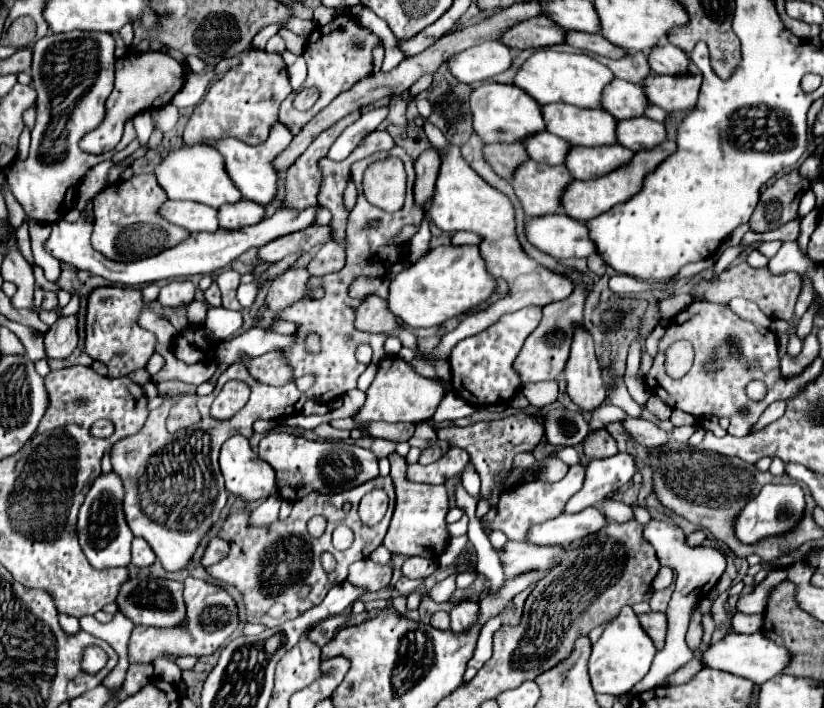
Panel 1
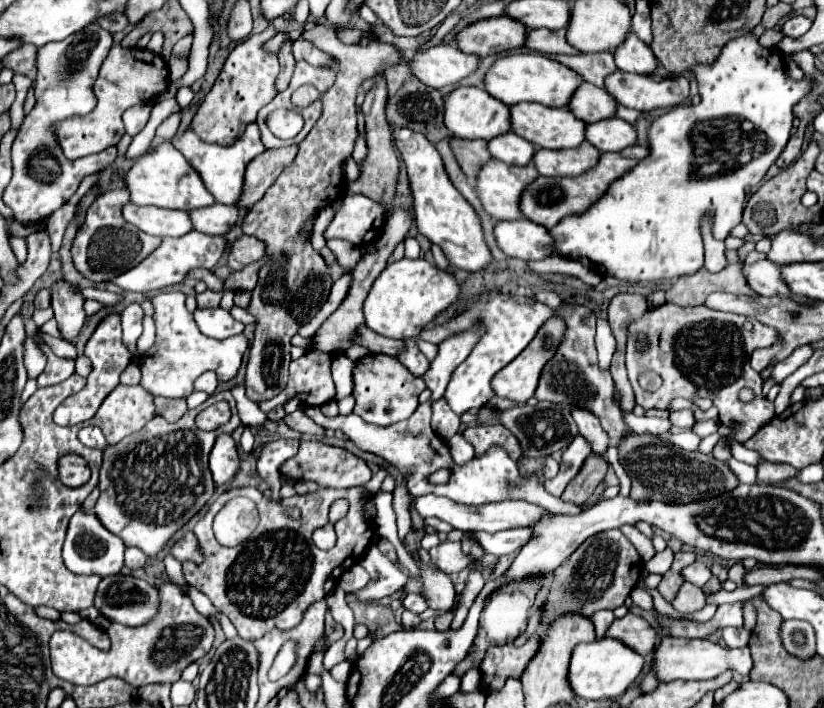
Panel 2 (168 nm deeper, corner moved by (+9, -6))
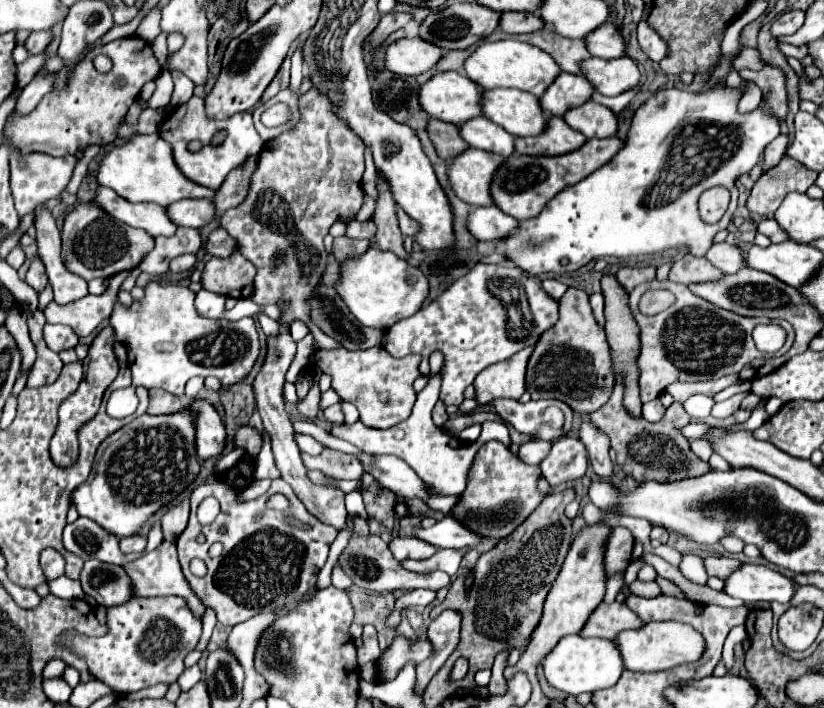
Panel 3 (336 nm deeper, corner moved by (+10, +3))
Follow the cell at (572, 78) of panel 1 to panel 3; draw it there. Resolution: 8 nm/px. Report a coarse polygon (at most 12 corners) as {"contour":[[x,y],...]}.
{"contour":[[518,40],[482,42],[464,62],[484,90],[540,96],[560,74]]}

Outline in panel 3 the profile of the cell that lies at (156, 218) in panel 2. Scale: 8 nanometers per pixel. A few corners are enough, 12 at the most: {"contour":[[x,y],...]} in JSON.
{"contour":[[98,186],[92,204],[118,222],[154,238],[176,226],[162,206],[132,204],[112,188]]}

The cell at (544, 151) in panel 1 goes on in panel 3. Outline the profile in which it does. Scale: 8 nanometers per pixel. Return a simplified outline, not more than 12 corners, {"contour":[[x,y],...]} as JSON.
{"contour":[[482,116],[458,132],[472,148],[510,156],[514,138]]}

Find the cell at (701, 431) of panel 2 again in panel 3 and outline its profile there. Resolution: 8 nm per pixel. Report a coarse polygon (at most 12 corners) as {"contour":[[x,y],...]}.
{"contour":[[736,394],[712,408],[714,418],[728,418],[738,408],[746,394]]}

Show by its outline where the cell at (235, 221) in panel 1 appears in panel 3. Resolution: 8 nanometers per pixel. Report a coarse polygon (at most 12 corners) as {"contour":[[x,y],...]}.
{"contour":[[180,200],[166,208],[176,226],[202,228],[214,218],[210,200]]}

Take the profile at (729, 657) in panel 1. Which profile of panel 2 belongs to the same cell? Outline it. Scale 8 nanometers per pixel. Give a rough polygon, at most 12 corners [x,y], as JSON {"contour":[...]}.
{"contour":[[663,637],[653,663],[661,681],[749,675],[749,647]]}

